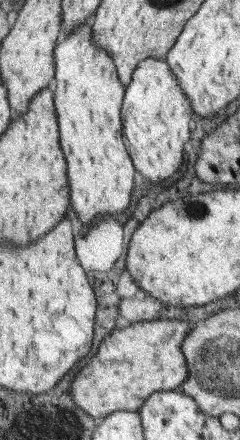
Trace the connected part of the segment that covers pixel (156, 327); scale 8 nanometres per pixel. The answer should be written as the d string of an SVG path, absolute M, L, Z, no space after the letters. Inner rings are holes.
M161 318L115 328L72 381L73 401L85 413L98 418L116 411L138 411L154 392L178 390L189 377L181 346L190 331L188 321Z

